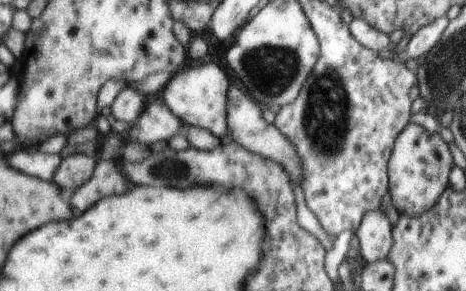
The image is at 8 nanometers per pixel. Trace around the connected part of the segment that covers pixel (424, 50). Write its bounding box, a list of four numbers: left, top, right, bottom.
[377,16,449,62]

